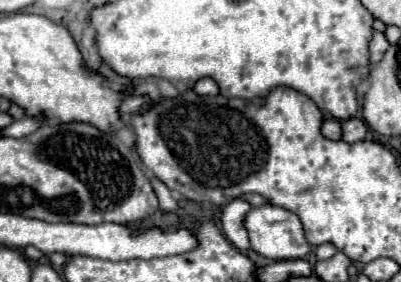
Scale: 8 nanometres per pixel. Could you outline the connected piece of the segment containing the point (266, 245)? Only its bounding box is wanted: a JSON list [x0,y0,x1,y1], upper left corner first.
[243,204,311,260]

